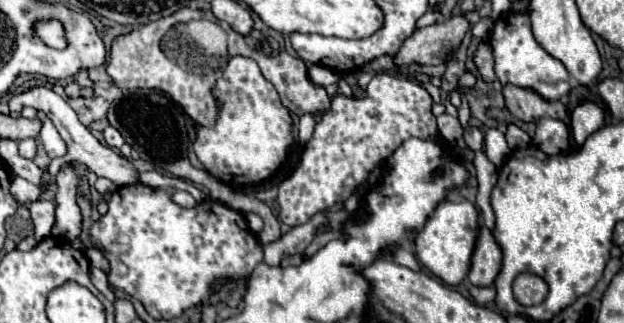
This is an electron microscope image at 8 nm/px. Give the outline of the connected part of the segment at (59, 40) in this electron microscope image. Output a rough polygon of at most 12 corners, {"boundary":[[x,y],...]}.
{"boundary":[[56,18],[36,20],[36,36],[50,48],[68,46],[64,24]]}

